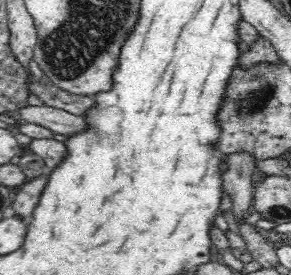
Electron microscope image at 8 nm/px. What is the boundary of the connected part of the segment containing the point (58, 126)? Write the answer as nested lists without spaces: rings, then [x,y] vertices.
[[[25,106],[17,110],[17,118],[27,120],[29,124],[45,126],[57,134],[65,134],[67,138],[79,132],[85,132],[89,128],[85,122],[85,116],[69,114],[65,110],[57,110],[51,106]]]

